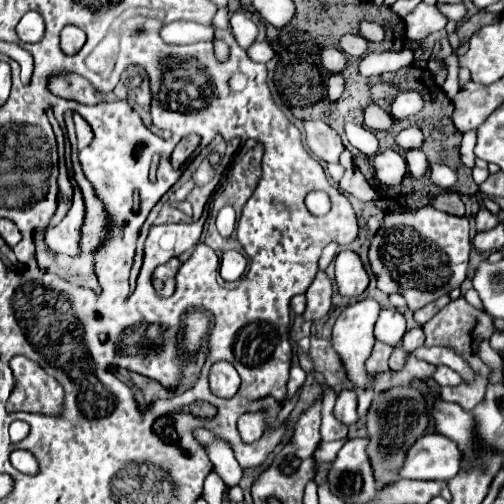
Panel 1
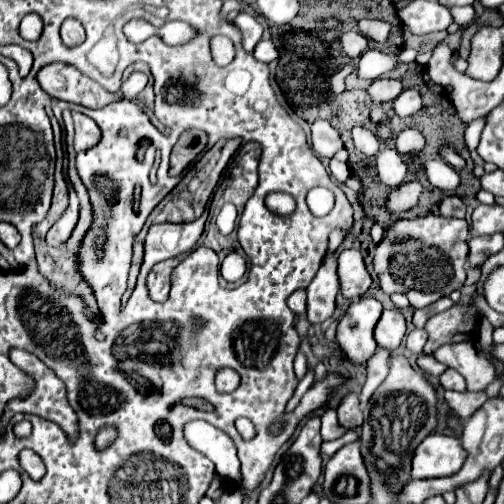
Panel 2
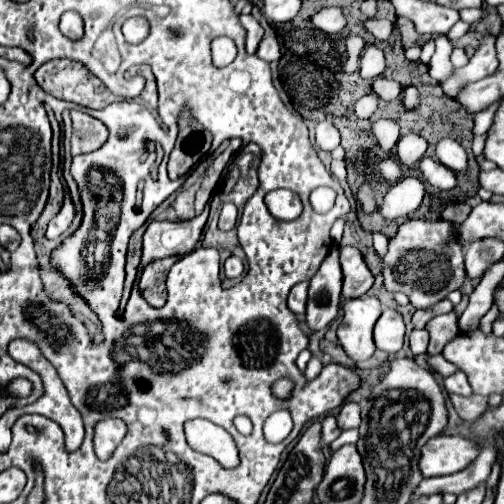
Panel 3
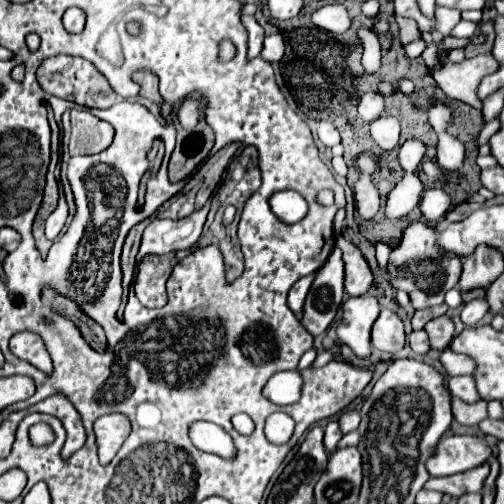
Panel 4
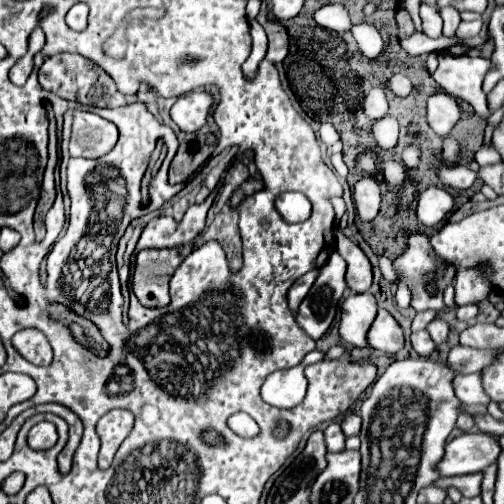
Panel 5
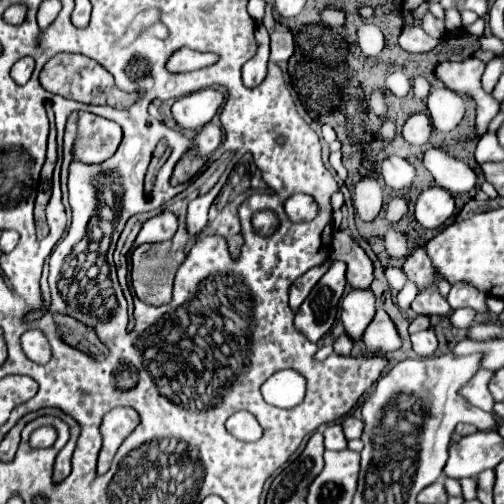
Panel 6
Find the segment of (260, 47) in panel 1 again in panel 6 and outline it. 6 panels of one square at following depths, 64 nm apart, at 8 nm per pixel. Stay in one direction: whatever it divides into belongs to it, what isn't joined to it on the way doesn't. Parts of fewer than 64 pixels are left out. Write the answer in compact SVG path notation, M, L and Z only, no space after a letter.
M274 30L270 34L270 60L272 62L286 62L292 52L294 52L294 40L292 40L292 34L290 30Z

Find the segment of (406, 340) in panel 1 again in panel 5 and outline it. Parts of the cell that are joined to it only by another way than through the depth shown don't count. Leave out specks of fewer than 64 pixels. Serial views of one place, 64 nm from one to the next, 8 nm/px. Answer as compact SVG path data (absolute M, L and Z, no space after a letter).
M420 330L420 332L414 332L412 336L410 336L410 340L412 340L412 348L416 350L416 354L418 356L430 356L432 352L434 352L434 342L432 342L432 338L430 338L430 334L426 332L426 330Z

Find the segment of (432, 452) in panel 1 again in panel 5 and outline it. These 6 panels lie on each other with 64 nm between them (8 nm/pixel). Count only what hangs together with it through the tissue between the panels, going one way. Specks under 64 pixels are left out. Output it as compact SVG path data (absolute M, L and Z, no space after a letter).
M464 432L444 446L444 456L436 464L440 476L460 476L482 472L496 462L500 454L498 442L482 432Z

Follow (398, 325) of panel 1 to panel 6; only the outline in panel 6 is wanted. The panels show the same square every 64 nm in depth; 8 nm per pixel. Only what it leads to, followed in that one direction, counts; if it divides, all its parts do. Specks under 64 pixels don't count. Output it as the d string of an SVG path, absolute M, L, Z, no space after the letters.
M378 310L374 320L370 322L370 326L366 328L364 336L362 336L362 342L370 348L370 350L376 350L376 352L396 352L400 346L402 346L402 338L392 322L392 318L384 312L384 310Z

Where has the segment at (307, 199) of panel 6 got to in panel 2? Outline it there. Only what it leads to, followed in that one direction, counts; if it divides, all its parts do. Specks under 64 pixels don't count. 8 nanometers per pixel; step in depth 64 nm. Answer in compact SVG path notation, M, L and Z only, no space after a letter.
M274 192L274 194L270 194L270 196L266 198L266 206L268 206L272 212L280 214L280 216L292 214L294 208L296 208L294 198L292 198L290 194L284 194L284 192Z

